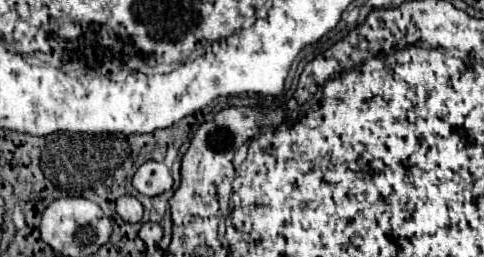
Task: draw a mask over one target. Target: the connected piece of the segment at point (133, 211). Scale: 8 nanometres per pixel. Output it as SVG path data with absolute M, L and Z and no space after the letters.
M122 196L122 198L116 200L116 212L126 222L140 222L144 208L142 208L142 204L140 204L138 198L134 198L134 196Z

